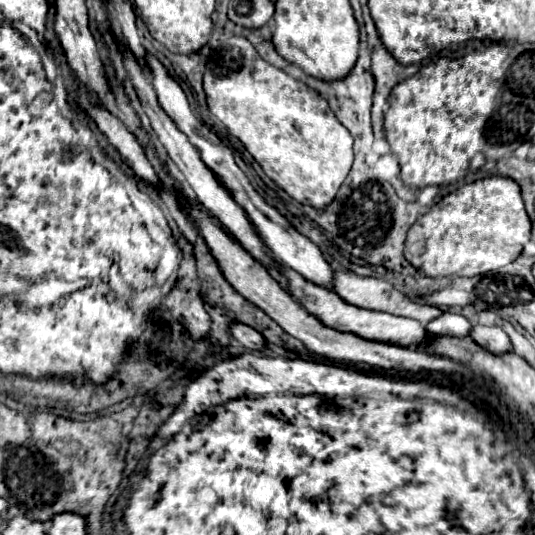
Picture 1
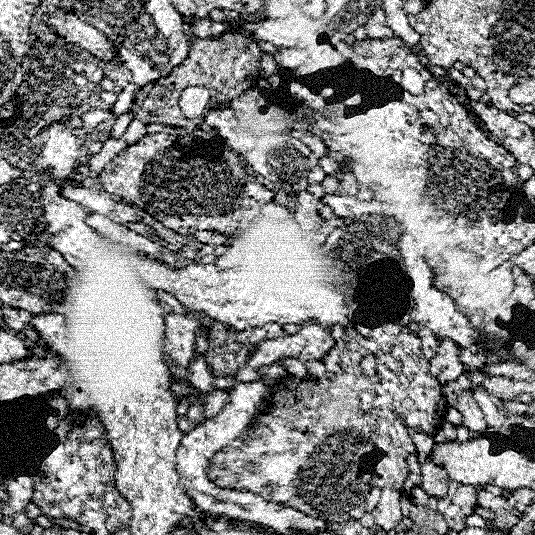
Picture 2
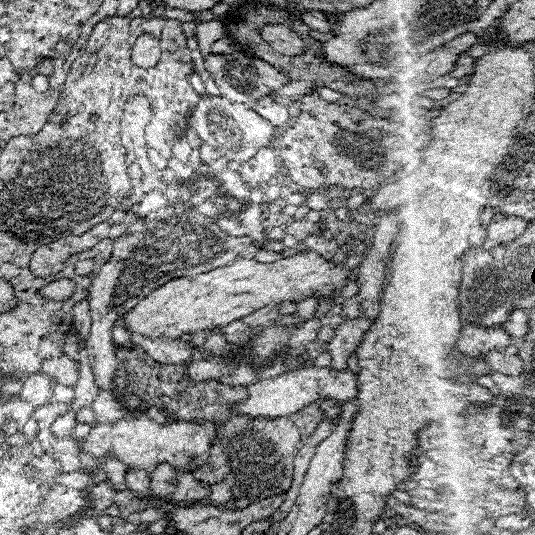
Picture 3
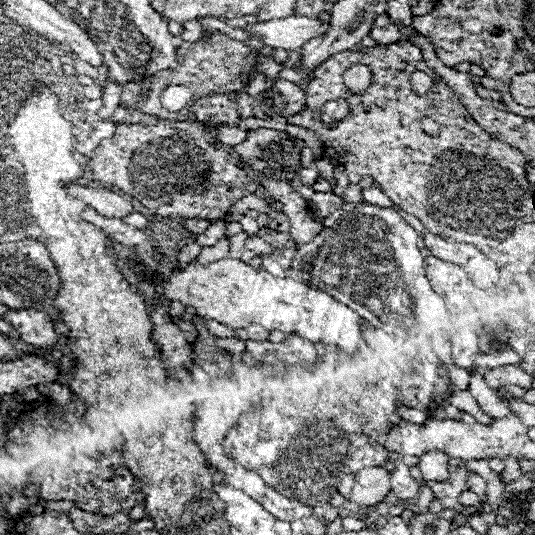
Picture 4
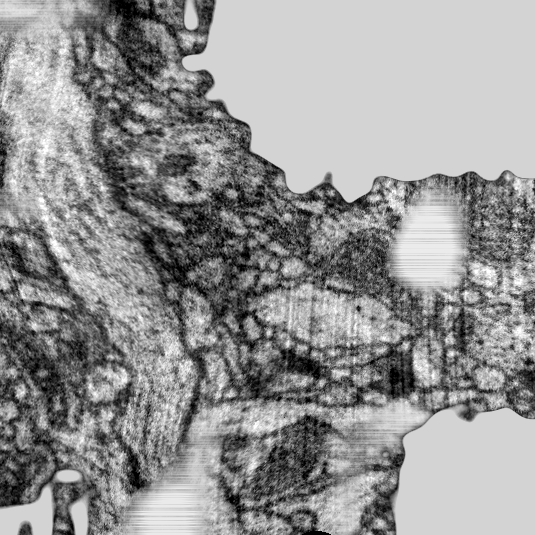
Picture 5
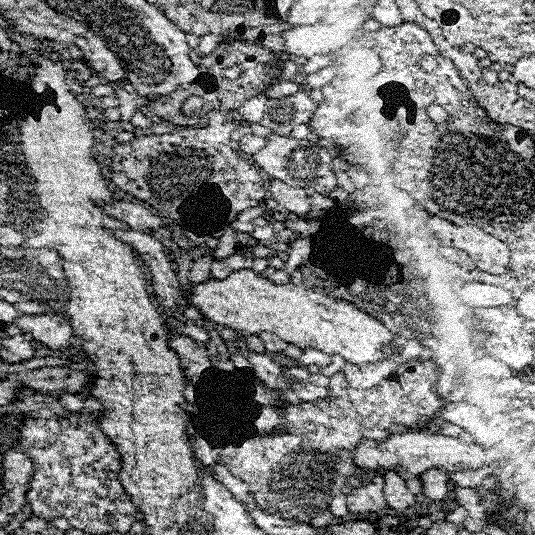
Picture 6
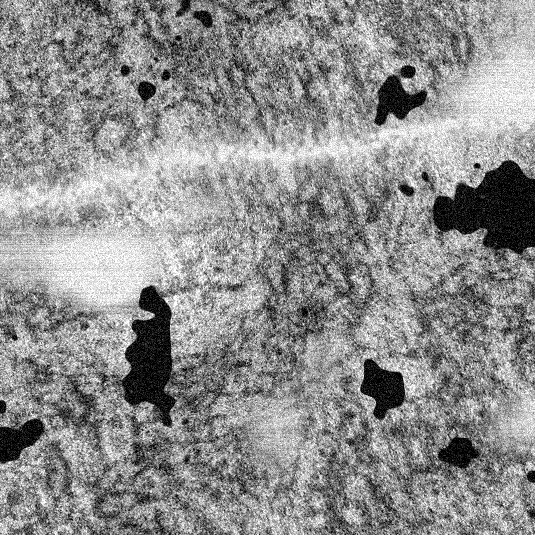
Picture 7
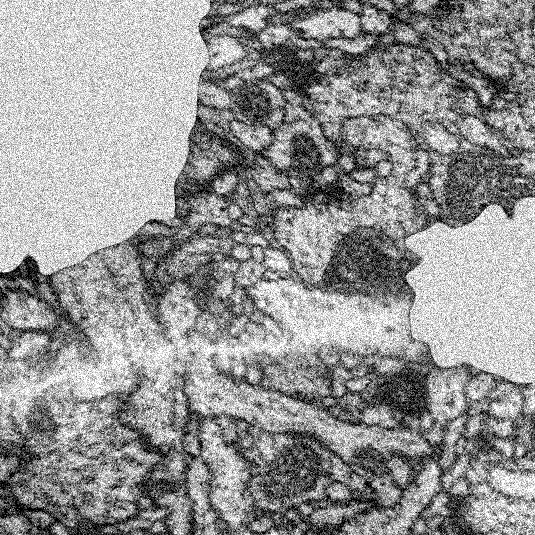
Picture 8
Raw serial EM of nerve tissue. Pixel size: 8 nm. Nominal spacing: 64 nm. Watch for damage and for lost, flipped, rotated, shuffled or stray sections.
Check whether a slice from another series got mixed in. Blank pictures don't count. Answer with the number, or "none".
1

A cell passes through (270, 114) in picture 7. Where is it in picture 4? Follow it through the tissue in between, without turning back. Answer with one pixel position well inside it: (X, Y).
(230, 135)

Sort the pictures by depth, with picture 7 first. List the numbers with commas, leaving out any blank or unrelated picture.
7, 8, 5, 3, 6, 4, 2

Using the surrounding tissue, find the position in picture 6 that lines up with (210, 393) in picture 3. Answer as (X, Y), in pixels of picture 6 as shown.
(328, 413)

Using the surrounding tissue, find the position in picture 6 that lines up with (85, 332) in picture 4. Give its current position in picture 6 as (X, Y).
(100, 340)

